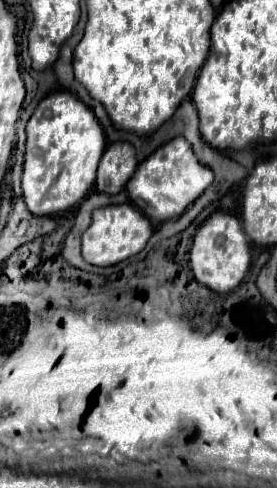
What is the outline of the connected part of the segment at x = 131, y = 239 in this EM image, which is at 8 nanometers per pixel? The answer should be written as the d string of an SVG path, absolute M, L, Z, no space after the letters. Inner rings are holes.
M133 205L103 207L93 213L93 221L81 237L81 253L87 263L97 267L109 267L119 261L125 261L131 255L137 255L151 235L153 235L151 221L143 213L137 213Z

